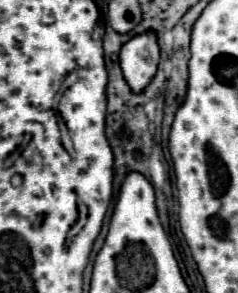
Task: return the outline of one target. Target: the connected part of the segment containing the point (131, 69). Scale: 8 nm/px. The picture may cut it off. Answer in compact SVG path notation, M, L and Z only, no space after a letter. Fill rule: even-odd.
M146 30L144 34L132 36L120 50L120 66L132 92L142 92L156 74L160 60L160 48L156 32Z

